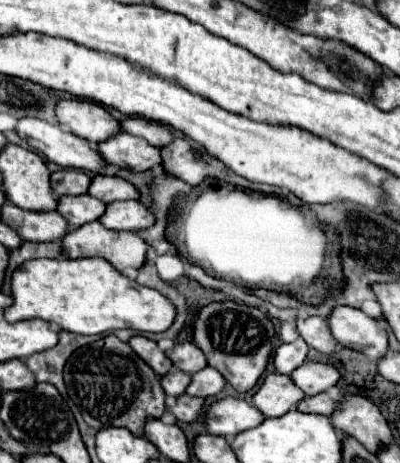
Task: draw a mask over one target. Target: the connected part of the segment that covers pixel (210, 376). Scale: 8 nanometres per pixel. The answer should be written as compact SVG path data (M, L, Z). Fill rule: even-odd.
M206 365L204 369L200 369L192 375L192 381L190 381L186 393L194 395L194 397L212 397L212 395L218 395L224 385L226 385L224 377L214 367Z

